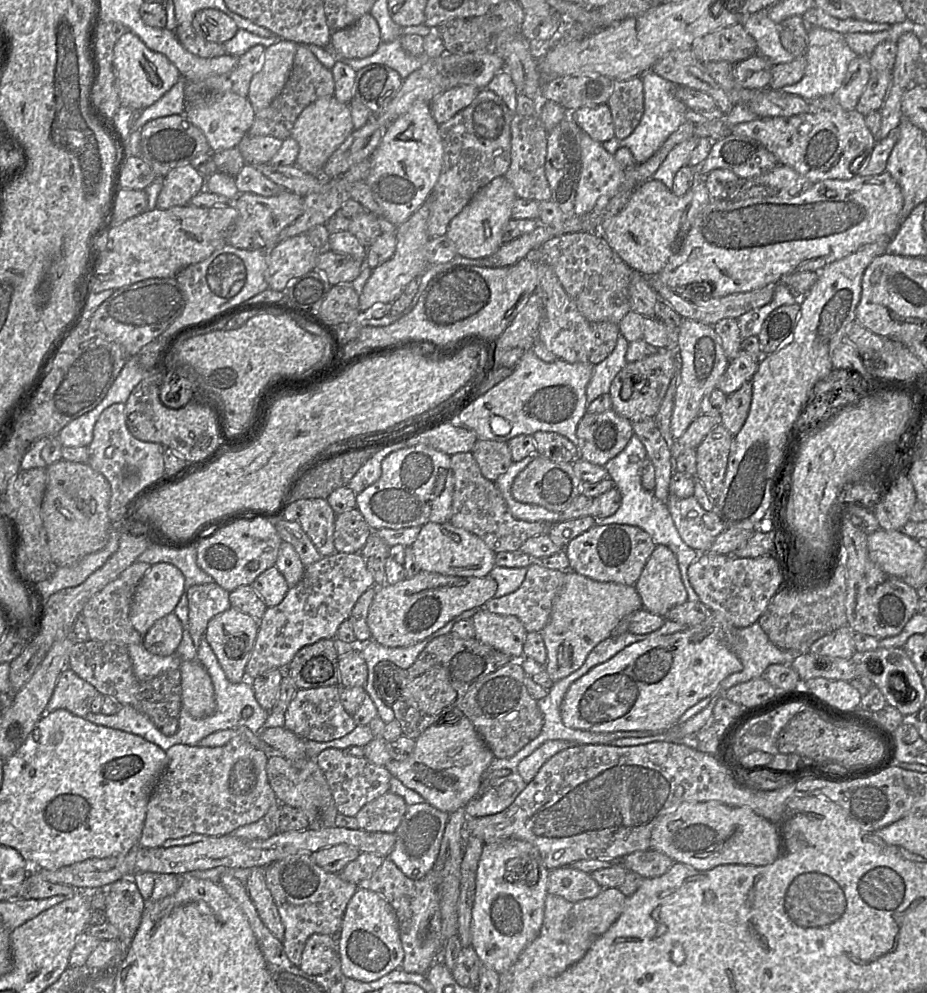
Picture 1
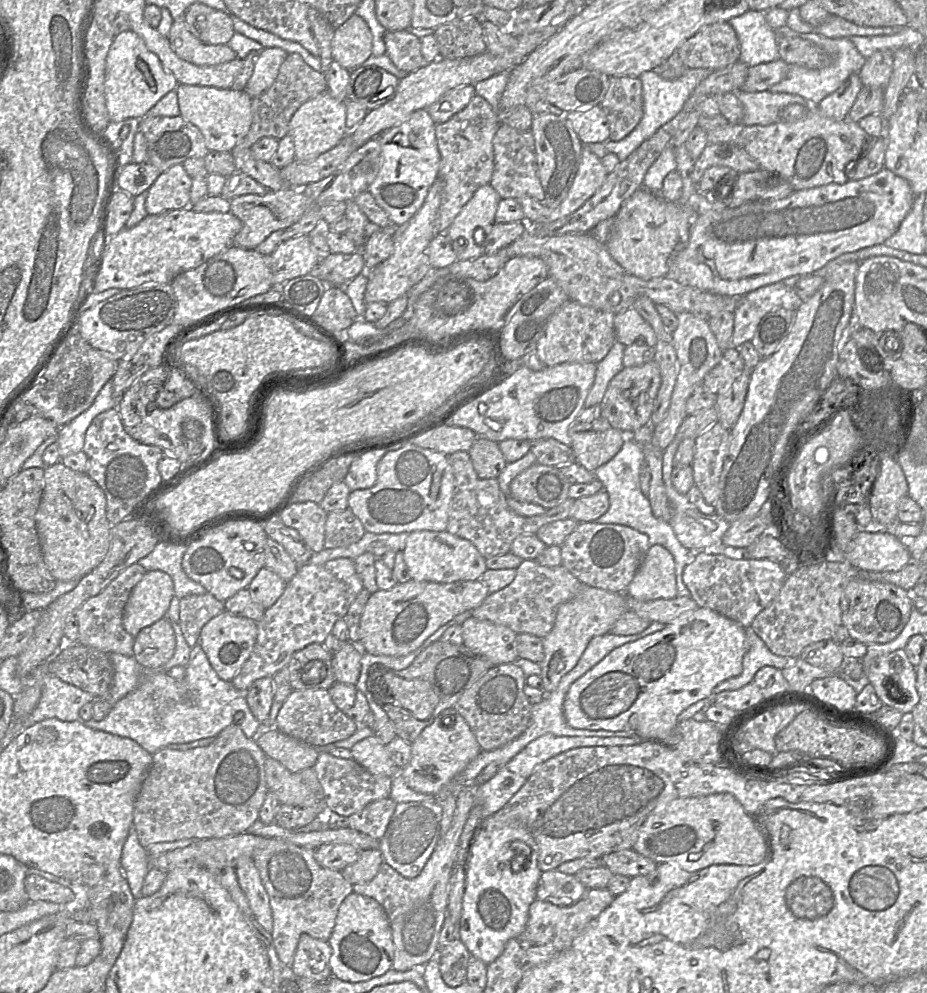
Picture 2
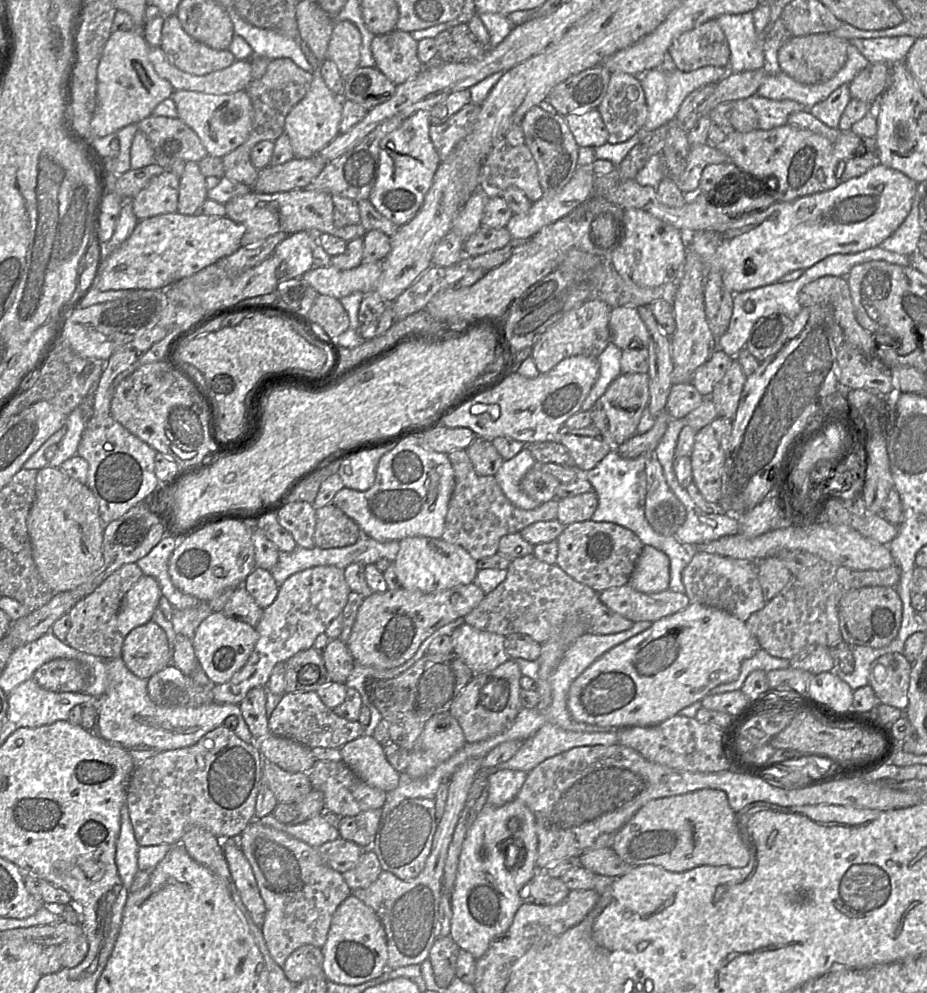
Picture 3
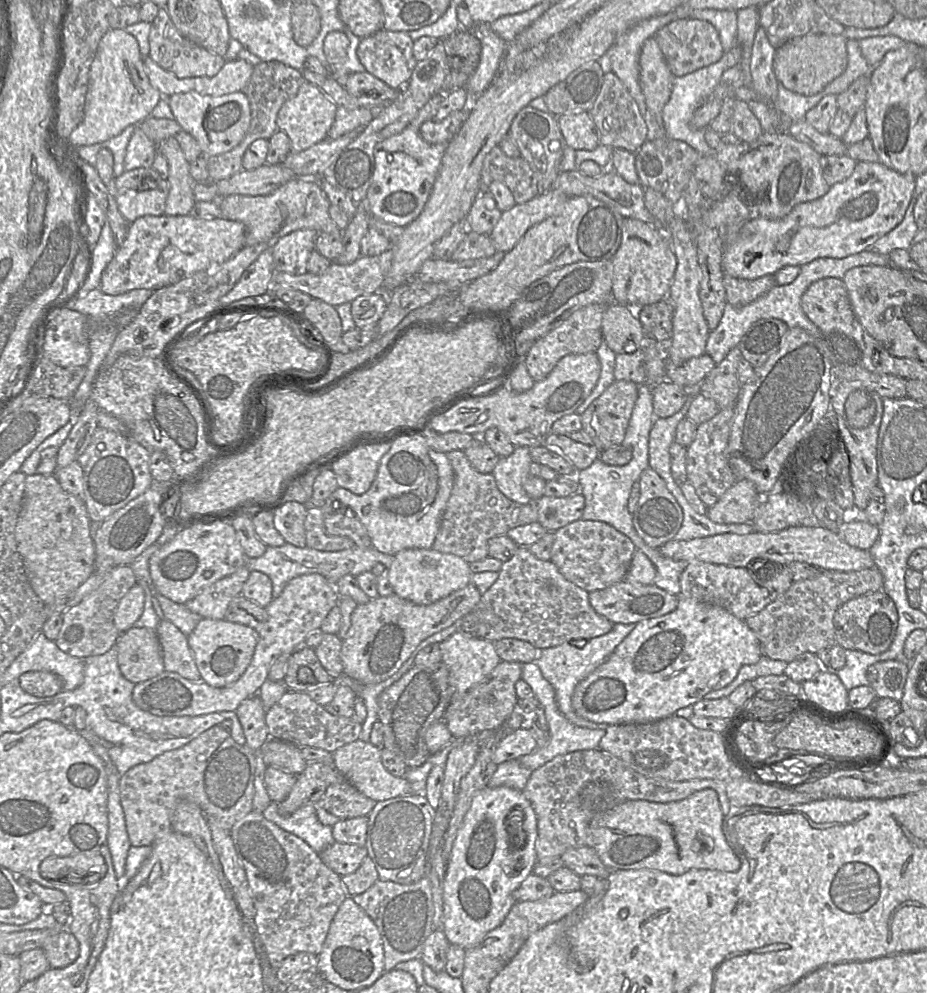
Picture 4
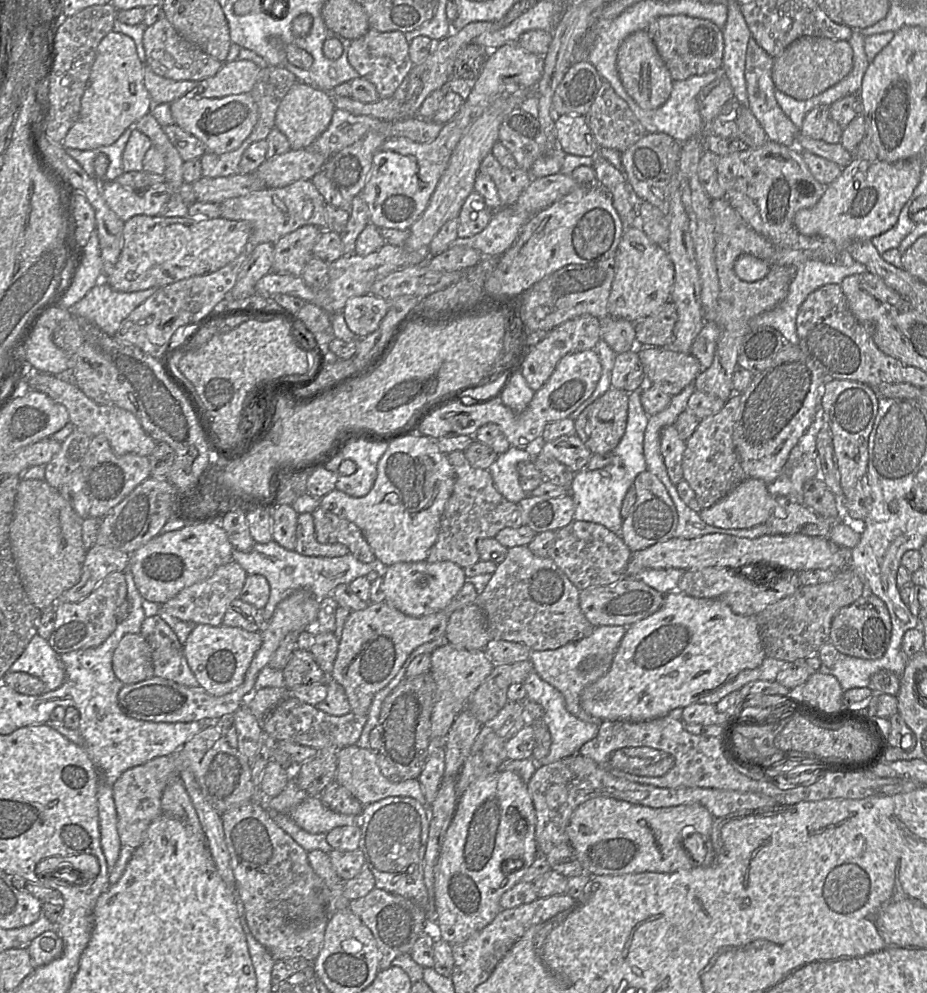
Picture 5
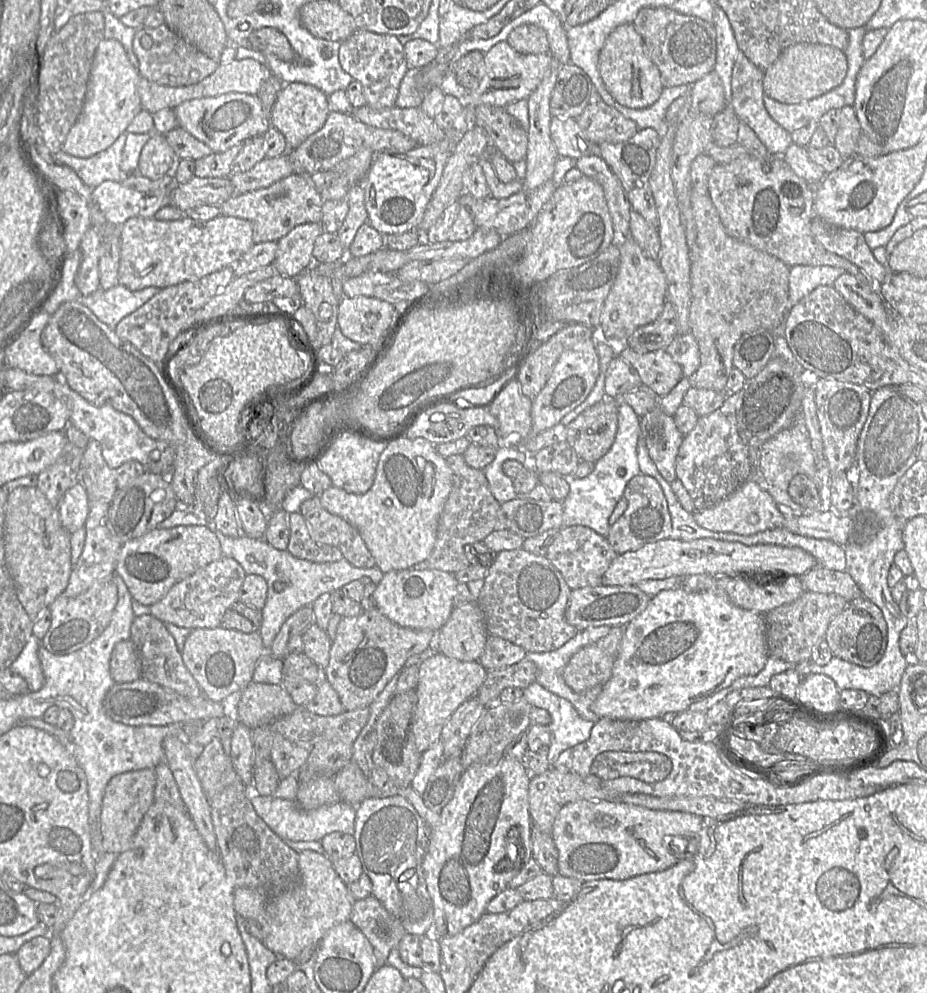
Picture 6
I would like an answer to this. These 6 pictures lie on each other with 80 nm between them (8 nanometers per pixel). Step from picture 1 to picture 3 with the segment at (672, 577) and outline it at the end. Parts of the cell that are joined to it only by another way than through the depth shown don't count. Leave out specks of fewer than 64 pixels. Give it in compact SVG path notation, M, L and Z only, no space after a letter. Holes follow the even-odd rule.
M644 546L628 585L638 592L653 594L668 590L669 582L668 556L652 546Z

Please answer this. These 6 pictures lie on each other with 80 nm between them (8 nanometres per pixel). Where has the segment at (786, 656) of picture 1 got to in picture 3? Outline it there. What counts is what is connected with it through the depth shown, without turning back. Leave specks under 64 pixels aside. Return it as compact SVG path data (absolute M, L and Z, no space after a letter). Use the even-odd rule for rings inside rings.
M765 650L759 651L750 659L745 660L740 667L738 678L726 684L721 684L709 691L708 695L717 695L726 692L740 690L746 678L756 670L769 672L778 669L788 669L790 661L783 658L777 658L769 655Z

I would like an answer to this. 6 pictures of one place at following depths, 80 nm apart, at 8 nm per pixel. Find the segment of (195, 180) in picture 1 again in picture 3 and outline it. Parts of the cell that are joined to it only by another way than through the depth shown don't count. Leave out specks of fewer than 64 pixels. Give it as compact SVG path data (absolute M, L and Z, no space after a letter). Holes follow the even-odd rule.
M164 171L153 177L149 184L131 199L138 220L177 212L180 177Z

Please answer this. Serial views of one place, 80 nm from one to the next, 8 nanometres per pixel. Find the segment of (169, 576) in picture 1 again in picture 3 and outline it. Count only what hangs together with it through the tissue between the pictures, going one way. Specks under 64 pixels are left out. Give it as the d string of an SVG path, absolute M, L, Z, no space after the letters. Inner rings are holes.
M143 575L125 594L117 617L117 627L123 637L134 628L148 623L163 596L159 582Z

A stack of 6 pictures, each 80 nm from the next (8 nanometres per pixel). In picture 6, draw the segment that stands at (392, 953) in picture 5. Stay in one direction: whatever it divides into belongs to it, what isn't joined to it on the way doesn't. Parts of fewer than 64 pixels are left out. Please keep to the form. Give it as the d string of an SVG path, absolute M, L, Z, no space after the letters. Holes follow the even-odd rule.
M372 894L366 898L354 901L350 920L370 942L373 948L376 968L387 964L390 951L393 948L397 948L402 937L408 934L400 920L389 913L382 903Z

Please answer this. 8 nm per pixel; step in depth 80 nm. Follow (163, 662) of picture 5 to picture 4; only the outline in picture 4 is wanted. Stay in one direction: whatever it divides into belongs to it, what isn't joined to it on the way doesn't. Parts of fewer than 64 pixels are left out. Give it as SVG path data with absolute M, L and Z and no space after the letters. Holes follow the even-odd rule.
M161 620L156 633L162 647L165 670L191 681L203 681L189 647L188 636L169 620Z

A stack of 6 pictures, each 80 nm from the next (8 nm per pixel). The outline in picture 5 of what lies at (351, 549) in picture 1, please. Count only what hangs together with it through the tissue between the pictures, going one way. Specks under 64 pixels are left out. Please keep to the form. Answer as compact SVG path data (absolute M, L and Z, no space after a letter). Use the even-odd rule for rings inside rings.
M308 512L299 514L297 518L295 551L314 557L340 557L349 553L349 549L343 544L319 543L315 537L312 514Z

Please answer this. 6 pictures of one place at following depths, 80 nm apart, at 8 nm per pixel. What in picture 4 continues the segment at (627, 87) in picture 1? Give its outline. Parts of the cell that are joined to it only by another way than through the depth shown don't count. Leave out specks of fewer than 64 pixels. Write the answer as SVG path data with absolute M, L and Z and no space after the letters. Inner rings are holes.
M613 72L604 75L600 93L589 114L599 130L601 145L636 153L647 140L648 127L638 105L622 81Z

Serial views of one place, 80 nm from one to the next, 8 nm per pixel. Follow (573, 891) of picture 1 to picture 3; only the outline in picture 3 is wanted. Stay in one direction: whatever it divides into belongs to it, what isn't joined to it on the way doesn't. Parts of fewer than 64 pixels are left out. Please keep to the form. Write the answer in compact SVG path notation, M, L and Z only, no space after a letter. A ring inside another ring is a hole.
M539 870L522 887L519 895L526 903L555 905L561 903L570 891L560 878L551 877L545 871Z

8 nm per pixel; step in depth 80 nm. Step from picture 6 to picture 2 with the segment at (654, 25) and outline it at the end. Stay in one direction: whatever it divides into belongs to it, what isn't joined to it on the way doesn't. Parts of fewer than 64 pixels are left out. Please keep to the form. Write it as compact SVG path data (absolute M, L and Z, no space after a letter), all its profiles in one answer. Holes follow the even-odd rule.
M728 22L706 25L688 38L676 51L688 69L724 69L739 60L740 44Z

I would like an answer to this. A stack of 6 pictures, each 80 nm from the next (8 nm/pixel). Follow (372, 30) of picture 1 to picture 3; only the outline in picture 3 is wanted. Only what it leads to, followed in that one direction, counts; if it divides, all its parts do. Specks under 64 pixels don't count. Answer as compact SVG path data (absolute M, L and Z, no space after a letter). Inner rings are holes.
M347 20L335 22L328 44L327 59L337 65L344 79L360 66L361 43L361 33L354 23Z

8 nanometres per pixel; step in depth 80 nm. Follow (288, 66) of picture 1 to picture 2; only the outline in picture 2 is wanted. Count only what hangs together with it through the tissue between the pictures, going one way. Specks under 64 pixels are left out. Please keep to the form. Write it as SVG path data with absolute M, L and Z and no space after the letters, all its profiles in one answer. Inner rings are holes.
M278 47L264 48L260 51L244 91L254 98L268 89L274 83L287 56L288 53Z

